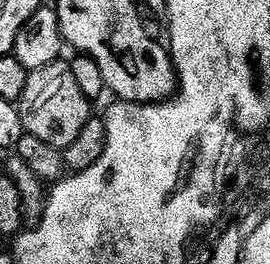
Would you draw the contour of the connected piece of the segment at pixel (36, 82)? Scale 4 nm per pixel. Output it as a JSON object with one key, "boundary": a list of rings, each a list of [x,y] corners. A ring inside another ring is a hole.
{"boundary":[[[57,61],[31,72],[18,106],[25,132],[38,137],[38,141],[46,141],[46,145],[61,149],[77,139],[78,133],[86,129],[86,121],[94,115],[93,104],[86,93],[78,89],[78,81],[74,81],[72,65],[68,61]]]}

